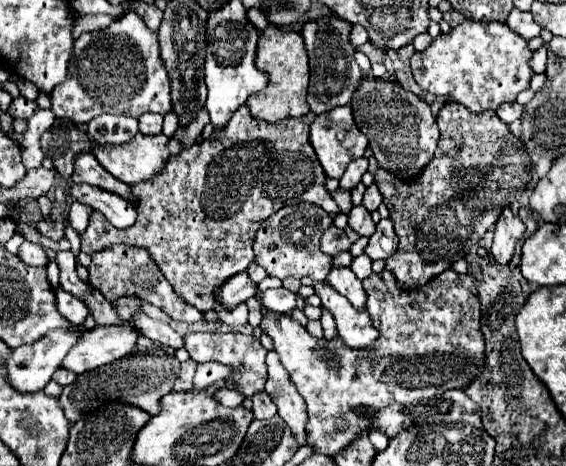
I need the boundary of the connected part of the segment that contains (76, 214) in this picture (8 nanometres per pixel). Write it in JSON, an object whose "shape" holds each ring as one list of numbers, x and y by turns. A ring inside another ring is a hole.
{"shape":[[72,202,72,206,70,206,70,226,72,226,78,234,82,234,82,232,86,230,90,212,92,212,90,206,82,206,80,202]]}

